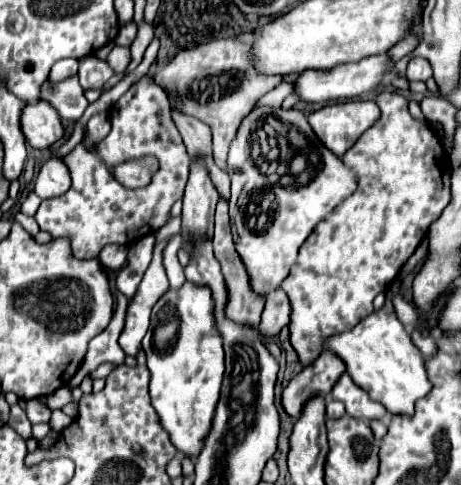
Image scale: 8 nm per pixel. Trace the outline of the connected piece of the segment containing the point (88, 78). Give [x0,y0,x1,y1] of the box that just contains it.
[79,55,113,89]

